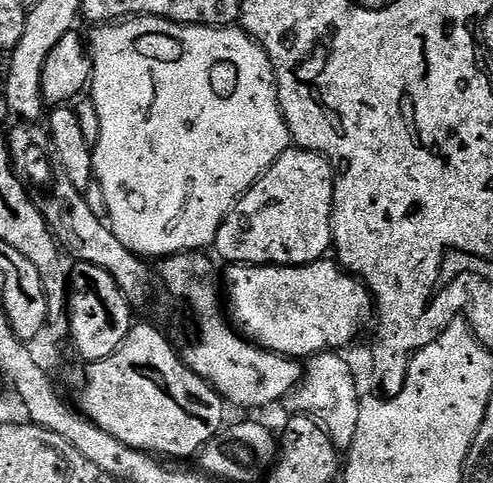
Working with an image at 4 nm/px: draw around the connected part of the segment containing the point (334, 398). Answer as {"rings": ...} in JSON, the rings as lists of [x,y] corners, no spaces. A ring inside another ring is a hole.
{"rings":[[[336,351],[315,354],[306,361],[304,376],[298,387],[284,399],[283,406],[292,415],[305,414],[319,423],[330,435],[334,446],[341,452],[350,449],[357,434],[357,423],[362,402],[359,383],[343,356]]]}

